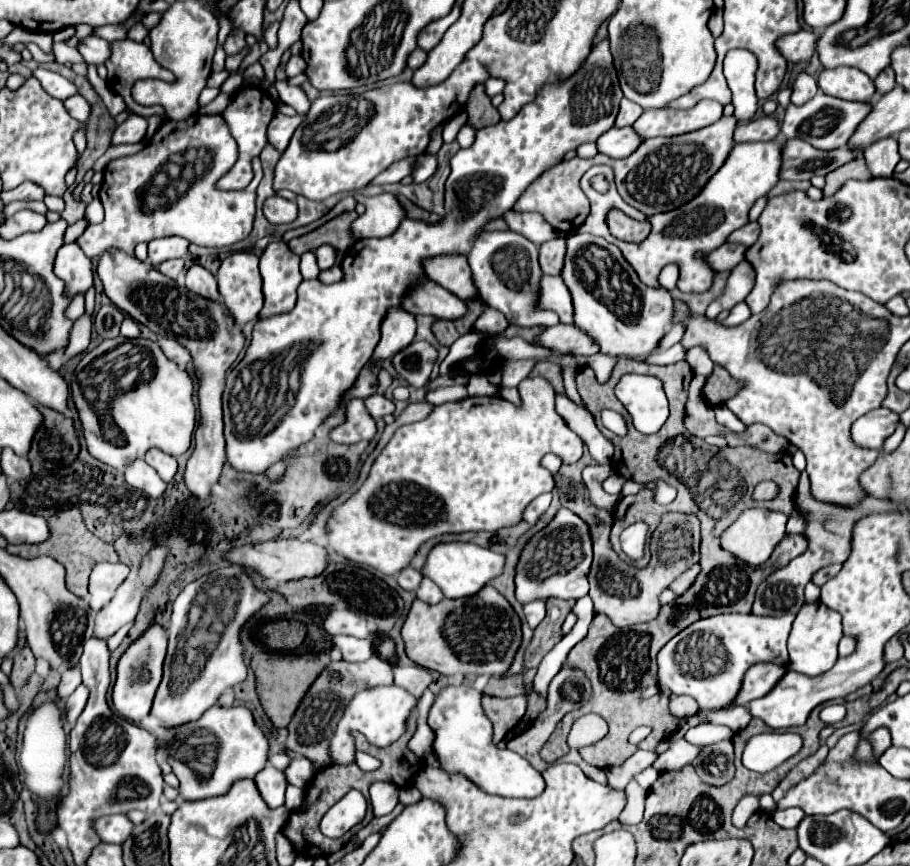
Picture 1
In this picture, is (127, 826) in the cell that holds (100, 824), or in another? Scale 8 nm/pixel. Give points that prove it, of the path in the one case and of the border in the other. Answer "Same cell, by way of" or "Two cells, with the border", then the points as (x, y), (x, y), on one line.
Same cell, by way of (107, 832)

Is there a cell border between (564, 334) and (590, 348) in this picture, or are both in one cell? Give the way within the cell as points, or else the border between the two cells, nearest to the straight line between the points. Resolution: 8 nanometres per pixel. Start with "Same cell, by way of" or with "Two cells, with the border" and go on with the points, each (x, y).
Same cell, by way of (575, 344)

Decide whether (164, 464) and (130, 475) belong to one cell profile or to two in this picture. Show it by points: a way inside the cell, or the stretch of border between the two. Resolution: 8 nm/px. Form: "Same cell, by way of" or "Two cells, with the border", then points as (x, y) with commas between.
Two cells, with the border (144, 459), (151, 467), (153, 467), (155, 471), (157, 471), (159, 477), (161, 477), (161, 479), (165, 483)

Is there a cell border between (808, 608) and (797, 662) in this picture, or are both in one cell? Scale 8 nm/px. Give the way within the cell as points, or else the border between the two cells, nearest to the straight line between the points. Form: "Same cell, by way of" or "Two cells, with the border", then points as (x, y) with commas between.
Same cell, by way of (803, 636)

